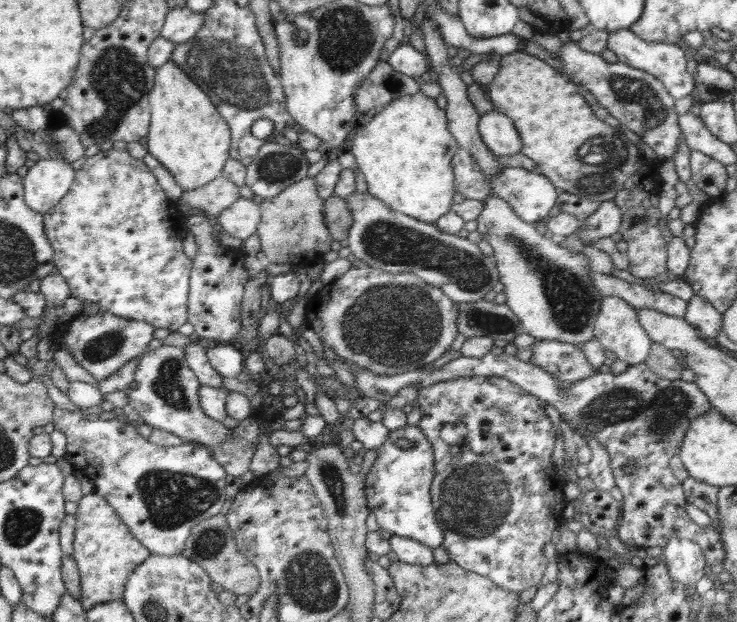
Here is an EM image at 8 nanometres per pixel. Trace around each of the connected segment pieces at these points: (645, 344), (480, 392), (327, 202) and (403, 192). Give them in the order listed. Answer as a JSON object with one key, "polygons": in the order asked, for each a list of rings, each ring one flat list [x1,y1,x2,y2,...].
{"polygons":[[[616,296,602,297,599,313,596,315,594,336,605,350,614,352,618,360,624,360,629,365,644,363,652,348,653,340,640,325,636,308]],[[480,375,460,376,456,379,440,381,420,389,417,400,422,416,419,427,430,441,435,458,435,476,431,483,431,504,434,506,434,513,443,533,442,546,446,549,449,560,454,561,466,570,488,577,493,583,509,591,521,593,523,590,540,584,542,574,548,566,544,547,546,544,555,541,557,531,562,526,561,516,568,504,563,492,566,482,558,476,552,462,552,450,554,450,557,438,556,429,544,412,542,400,510,382,510,380,496,375,491,376,491,378,481,377]],[[330,197,324,199,324,223,332,235,332,240,344,240,350,232,354,217,344,197]],[[420,90,412,95,392,100,363,127,353,132,352,150,356,166,364,173,368,192,386,203,392,210,404,213,416,220,434,224,446,212,454,200,454,167,452,156,459,148,448,129,446,111,438,107,438,100,425,96]]]}

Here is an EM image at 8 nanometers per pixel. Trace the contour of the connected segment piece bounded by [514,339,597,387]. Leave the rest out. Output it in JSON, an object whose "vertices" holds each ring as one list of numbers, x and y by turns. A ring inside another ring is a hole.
{"vertices":[[537,339,526,349,516,348,514,357,556,375,564,387,597,372,577,345,558,340]]}

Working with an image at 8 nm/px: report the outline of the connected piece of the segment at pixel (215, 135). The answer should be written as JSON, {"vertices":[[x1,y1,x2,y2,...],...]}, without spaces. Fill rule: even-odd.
{"vertices":[[169,61,156,69,156,78,149,92,151,122,147,135,148,153,158,159,182,190,200,188,221,176,229,159,231,131,216,105,187,72]]}

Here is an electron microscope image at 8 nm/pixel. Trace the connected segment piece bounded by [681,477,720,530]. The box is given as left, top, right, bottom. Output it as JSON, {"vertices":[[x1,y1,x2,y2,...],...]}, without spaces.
{"vertices":[[689,477,681,483,686,501,704,511,711,521,711,526,714,530,719,530,717,522,720,520,718,517,717,497,719,488,712,484,695,480]]}

